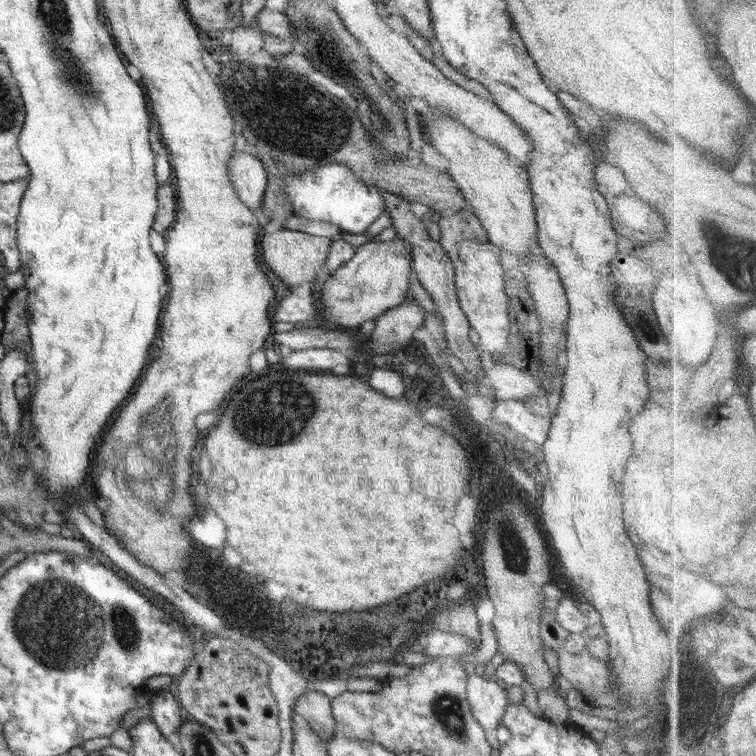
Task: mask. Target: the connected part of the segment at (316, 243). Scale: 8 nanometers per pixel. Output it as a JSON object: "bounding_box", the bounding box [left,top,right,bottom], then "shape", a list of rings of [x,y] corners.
{"bounding_box":[258,229,331,286],"shape":[[[281,229],[273,233],[263,233],[258,239],[262,250],[262,260],[286,286],[298,286],[302,282],[312,281],[317,277],[318,269],[324,267],[325,258],[330,250],[331,237],[319,237],[301,231]]]}

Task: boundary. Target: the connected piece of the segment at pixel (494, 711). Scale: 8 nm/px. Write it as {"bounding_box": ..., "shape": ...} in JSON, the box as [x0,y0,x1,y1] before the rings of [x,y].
{"bounding_box":[467,670,508,732],"shape":[[[481,670],[467,678],[467,695],[471,713],[486,732],[494,732],[501,725],[508,705],[508,693],[492,679],[488,672]]]}

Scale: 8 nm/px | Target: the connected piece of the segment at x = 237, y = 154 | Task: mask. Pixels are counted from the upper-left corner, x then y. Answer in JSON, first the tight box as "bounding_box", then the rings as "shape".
{"bounding_box":[227,149,268,217],"shape":[[[234,149],[227,162],[227,173],[240,200],[260,217],[268,175],[263,162],[250,151]]]}

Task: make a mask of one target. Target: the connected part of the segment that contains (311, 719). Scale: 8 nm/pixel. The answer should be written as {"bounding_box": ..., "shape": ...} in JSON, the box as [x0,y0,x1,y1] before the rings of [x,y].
{"bounding_box":[294,690,336,741],"shape":[[[306,690],[294,703],[294,712],[300,714],[324,741],[336,733],[331,709],[331,697],[319,690]]]}

